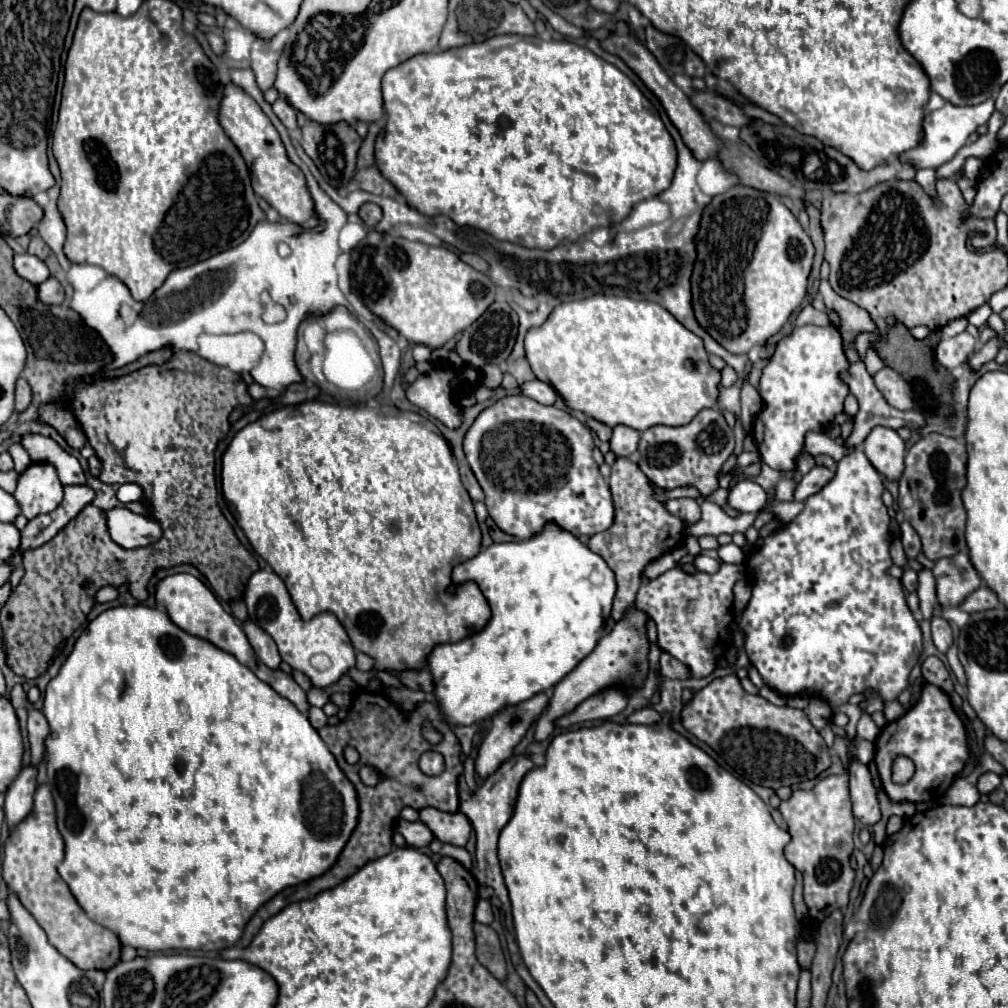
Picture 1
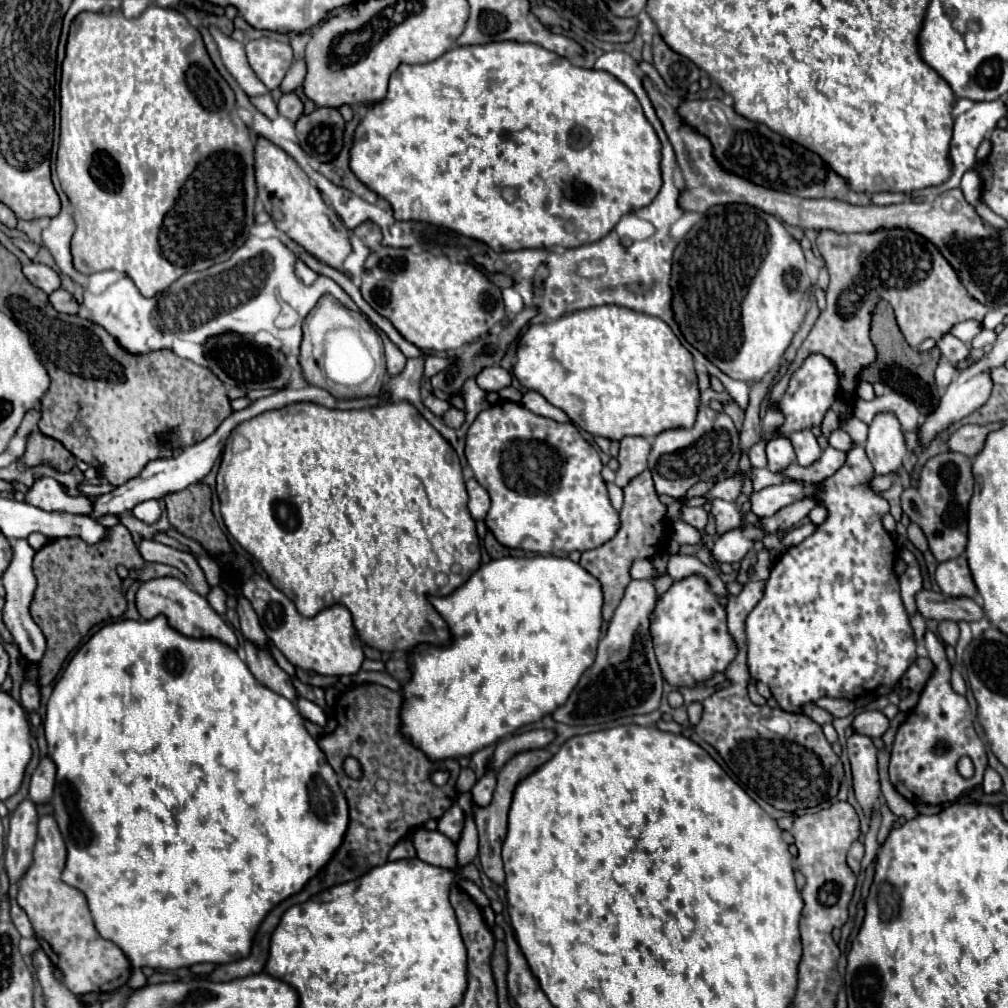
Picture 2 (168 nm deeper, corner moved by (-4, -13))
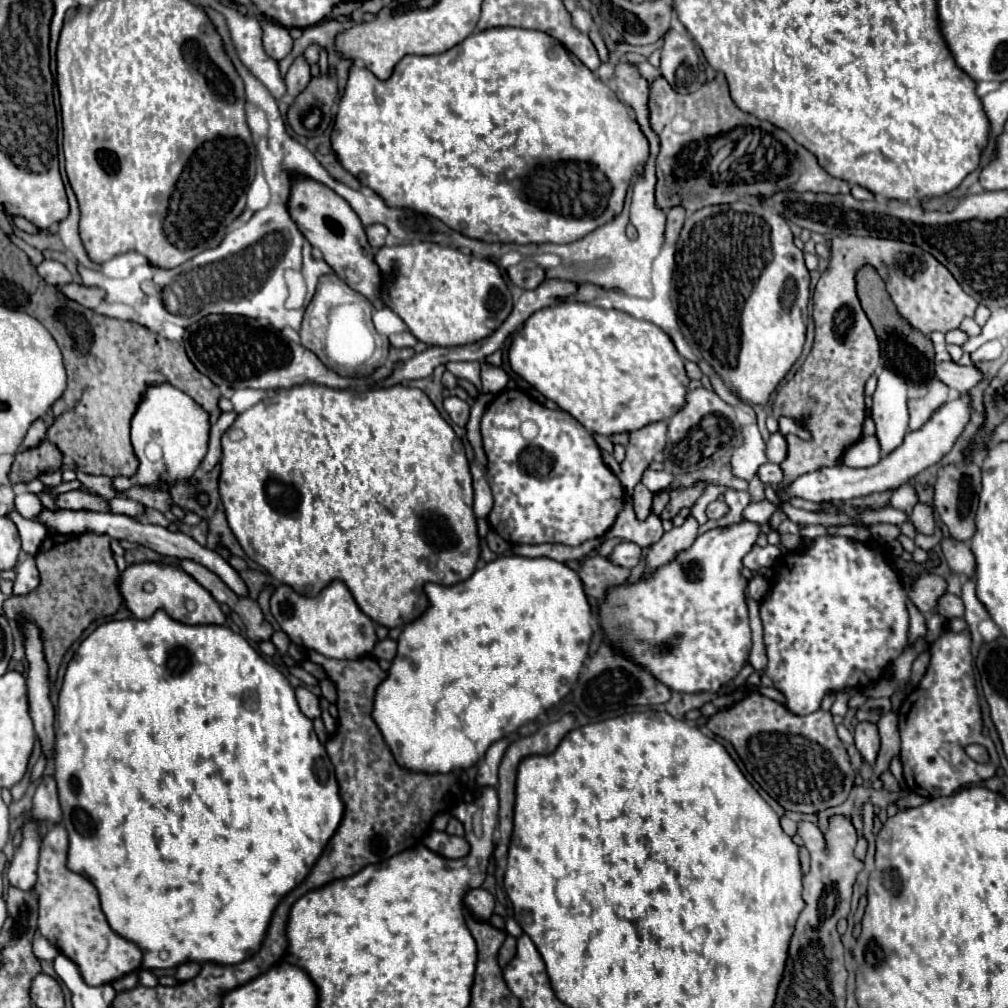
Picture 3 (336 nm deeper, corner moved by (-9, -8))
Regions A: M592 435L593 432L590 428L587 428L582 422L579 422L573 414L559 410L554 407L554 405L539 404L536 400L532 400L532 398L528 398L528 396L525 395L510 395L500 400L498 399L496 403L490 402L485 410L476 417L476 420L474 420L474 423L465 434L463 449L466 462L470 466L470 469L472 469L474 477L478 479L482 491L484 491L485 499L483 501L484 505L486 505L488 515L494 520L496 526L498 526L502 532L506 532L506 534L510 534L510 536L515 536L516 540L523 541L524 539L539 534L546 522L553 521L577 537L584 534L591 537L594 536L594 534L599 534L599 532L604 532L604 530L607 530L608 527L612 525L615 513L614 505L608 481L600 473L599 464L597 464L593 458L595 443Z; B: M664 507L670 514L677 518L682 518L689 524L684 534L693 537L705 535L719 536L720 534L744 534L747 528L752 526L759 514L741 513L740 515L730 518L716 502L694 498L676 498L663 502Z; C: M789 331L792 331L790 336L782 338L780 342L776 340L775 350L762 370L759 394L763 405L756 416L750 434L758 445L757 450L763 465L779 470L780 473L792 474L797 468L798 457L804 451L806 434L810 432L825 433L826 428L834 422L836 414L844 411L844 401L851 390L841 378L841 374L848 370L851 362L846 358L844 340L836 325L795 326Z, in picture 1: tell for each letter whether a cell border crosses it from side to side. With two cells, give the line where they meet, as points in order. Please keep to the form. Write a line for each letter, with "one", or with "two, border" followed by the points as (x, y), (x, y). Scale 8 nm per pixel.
A: one
B: two, border (700, 500), (698, 503), (700, 518), (691, 524)
C: one

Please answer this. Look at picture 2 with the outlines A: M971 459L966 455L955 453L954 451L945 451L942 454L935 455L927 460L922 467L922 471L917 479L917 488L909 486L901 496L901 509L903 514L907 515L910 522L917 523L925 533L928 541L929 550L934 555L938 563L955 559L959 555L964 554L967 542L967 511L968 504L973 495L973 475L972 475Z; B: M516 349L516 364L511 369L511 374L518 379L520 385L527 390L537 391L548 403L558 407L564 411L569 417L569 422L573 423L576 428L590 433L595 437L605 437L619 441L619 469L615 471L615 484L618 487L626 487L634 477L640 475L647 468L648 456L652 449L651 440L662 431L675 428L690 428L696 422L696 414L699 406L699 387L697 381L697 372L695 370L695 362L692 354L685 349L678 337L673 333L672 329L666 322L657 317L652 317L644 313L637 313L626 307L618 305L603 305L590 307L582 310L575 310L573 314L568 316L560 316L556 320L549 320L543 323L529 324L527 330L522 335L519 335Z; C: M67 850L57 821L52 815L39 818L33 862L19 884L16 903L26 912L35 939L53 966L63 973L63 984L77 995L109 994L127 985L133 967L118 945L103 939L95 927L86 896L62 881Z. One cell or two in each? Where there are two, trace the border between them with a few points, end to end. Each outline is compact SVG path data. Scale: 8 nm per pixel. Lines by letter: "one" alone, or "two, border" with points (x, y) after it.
A: one
B: two, border (618, 440), (626, 435), (645, 436), (650, 440)
C: one

